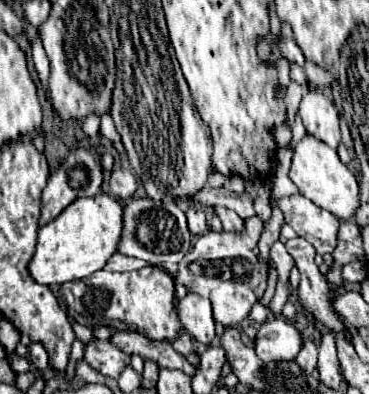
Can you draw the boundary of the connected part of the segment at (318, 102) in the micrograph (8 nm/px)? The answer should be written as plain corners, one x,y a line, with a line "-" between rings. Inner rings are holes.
323,88
309,90
309,94
303,96
299,114
303,118
305,130
315,136
317,140
323,140
331,148
337,148
341,144
341,130
339,130
339,112
331,100
331,96
323,94

